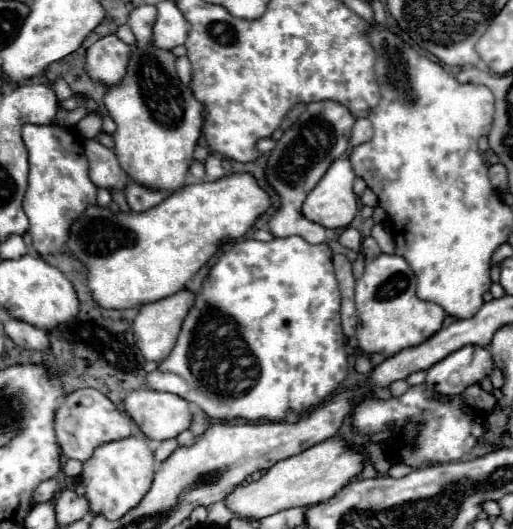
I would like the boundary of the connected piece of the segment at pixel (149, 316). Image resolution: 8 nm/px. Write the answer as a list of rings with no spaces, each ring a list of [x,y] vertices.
[[[180,290],[168,298],[162,298],[158,302],[152,302],[152,304],[144,304],[140,306],[140,312],[138,316],[134,318],[134,342],[138,346],[138,350],[142,352],[142,356],[146,360],[154,360],[154,362],[162,362],[168,358],[168,354],[172,352],[174,344],[176,344],[176,338],[178,338],[178,332],[180,332],[180,326],[188,314],[188,310],[192,308],[192,300],[194,300],[194,294],[188,292],[188,290]]]

